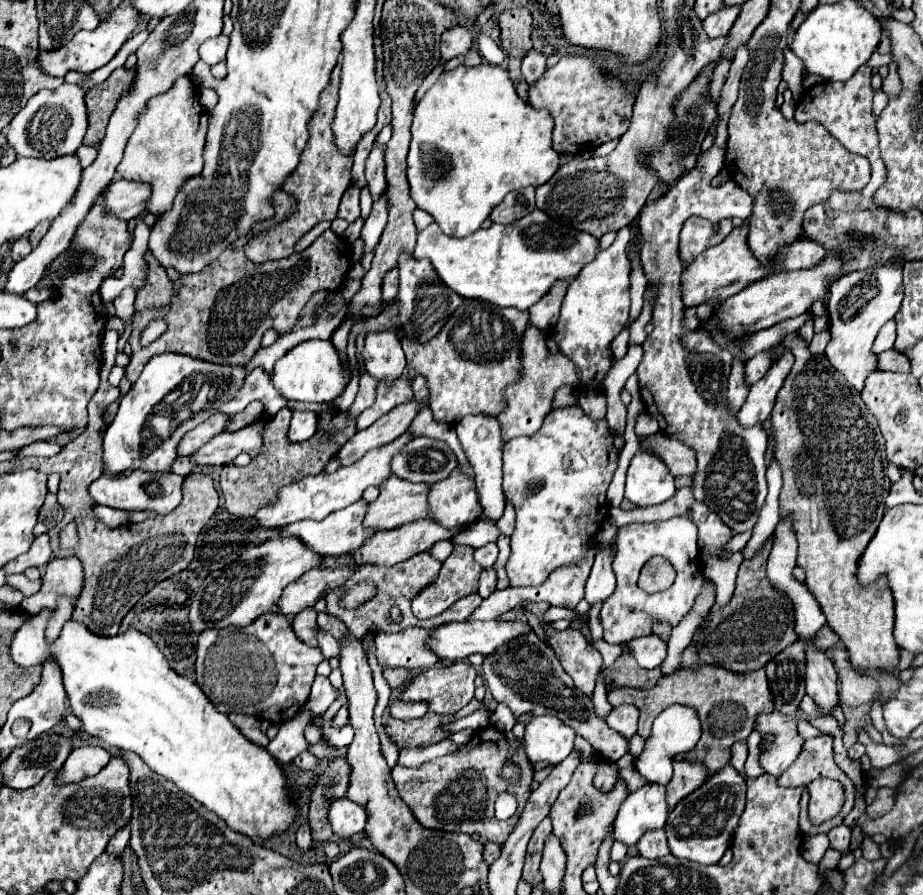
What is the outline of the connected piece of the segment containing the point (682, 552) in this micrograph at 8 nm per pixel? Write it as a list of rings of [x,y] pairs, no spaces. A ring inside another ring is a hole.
[[[672,517],[666,521],[654,521],[654,523],[632,523],[632,525],[620,527],[618,547],[614,557],[614,573],[616,573],[618,585],[616,585],[616,591],[604,601],[600,611],[604,641],[624,645],[632,639],[650,635],[654,621],[668,621],[672,627],[680,623],[680,619],[692,609],[694,599],[706,581],[702,571],[698,569],[700,551],[696,541],[698,541],[698,529],[686,517]],[[652,555],[664,555],[674,565],[676,583],[662,593],[650,595],[640,591],[636,581],[642,565]]]

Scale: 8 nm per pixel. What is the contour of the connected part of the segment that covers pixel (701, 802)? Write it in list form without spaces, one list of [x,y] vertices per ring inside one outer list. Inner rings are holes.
[[[726,765],[720,773],[710,777],[698,791],[690,793],[666,821],[666,835],[670,853],[678,859],[688,859],[700,865],[718,863],[724,851],[730,847],[740,813],[744,811],[746,781],[732,765]]]

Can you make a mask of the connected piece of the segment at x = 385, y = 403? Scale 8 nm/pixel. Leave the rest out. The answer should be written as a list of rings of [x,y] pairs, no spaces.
[[[464,299],[452,313],[436,339],[426,343],[402,339],[406,369],[392,383],[378,383],[376,401],[358,415],[358,429],[370,427],[376,419],[394,407],[412,401],[412,379],[422,375],[430,391],[430,409],[436,421],[456,425],[466,415],[496,417],[504,409],[502,391],[520,375],[520,337],[528,327],[528,313],[520,309],[502,309],[480,299]]]

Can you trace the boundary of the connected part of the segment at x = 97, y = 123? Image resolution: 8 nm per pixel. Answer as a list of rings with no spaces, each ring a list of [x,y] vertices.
[[[120,67],[112,71],[112,75],[104,83],[96,85],[86,93],[84,103],[88,109],[88,133],[84,137],[84,145],[90,145],[94,149],[100,147],[100,141],[106,133],[108,119],[114,113],[120,97],[130,91],[134,79],[136,79],[134,67],[132,69]]]

